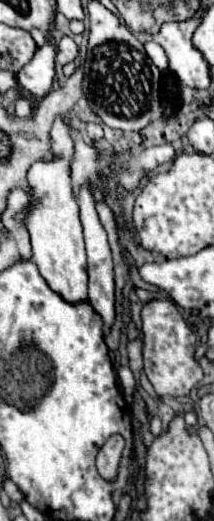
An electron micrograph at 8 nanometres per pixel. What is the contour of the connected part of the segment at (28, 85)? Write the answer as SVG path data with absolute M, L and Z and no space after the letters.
M55 25L45 33L43 47L37 49L35 57L19 71L17 81L19 85L33 97L33 111L37 103L51 91L55 81L55 39L53 39Z

